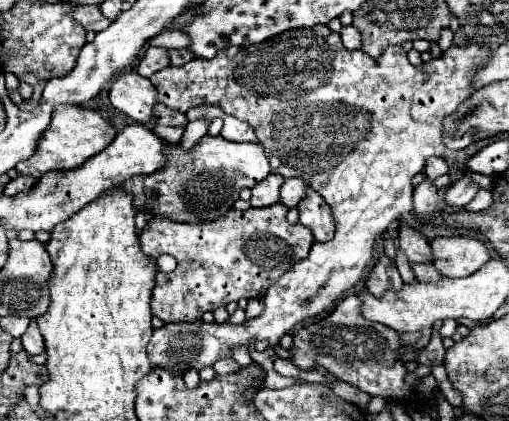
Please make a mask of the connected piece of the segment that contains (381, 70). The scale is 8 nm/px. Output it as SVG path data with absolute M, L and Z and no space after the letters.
M312 26L282 32L260 44L222 48L212 60L196 58L184 66L168 66L150 76L158 92L156 100L168 108L186 112L202 104L220 106L226 114L248 122L264 146L272 164L272 174L306 180L326 200L336 220L336 236L330 242L314 242L310 254L298 260L276 284L272 284L272 288L268 288L268 302L258 318L244 324L206 324L196 320L164 324L154 330L148 344L148 356L154 366L184 374L190 368L200 370L202 366L214 366L218 358L230 356L232 346L248 346L252 336L278 344L282 334L294 330L296 324L324 316L344 292L358 284L372 258L376 238L380 238L404 212L412 210L412 176L424 170L428 156L442 156L446 148L442 142L442 120L472 96L472 76L490 56L486 44L452 46L452 38L454 32L444 28L438 46L446 52L416 68L408 62L402 46L389 46L375 60L362 50L346 50L340 34L330 32L326 26Z

